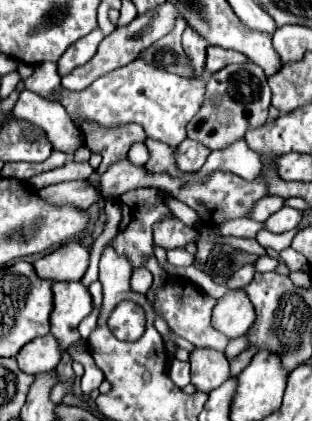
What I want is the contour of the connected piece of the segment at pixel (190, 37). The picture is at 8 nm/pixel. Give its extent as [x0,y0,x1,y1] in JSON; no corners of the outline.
[182,25,208,77]

